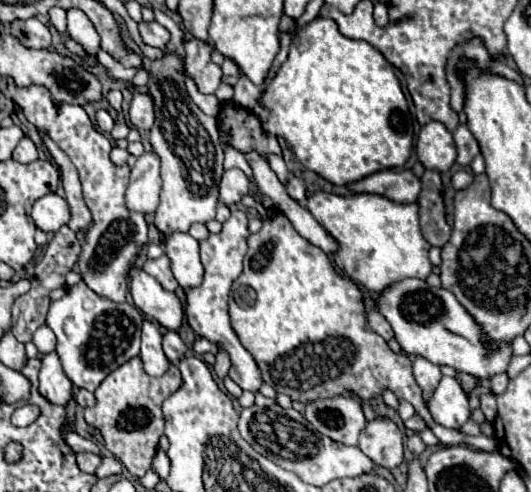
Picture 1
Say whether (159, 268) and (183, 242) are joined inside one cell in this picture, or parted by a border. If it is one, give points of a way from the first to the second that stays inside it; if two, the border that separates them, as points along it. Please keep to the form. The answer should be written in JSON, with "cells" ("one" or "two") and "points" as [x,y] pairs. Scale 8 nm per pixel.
{"cells":"two","points":[[164,254],[167,254],[167,257],[171,260],[173,275],[180,286]]}

